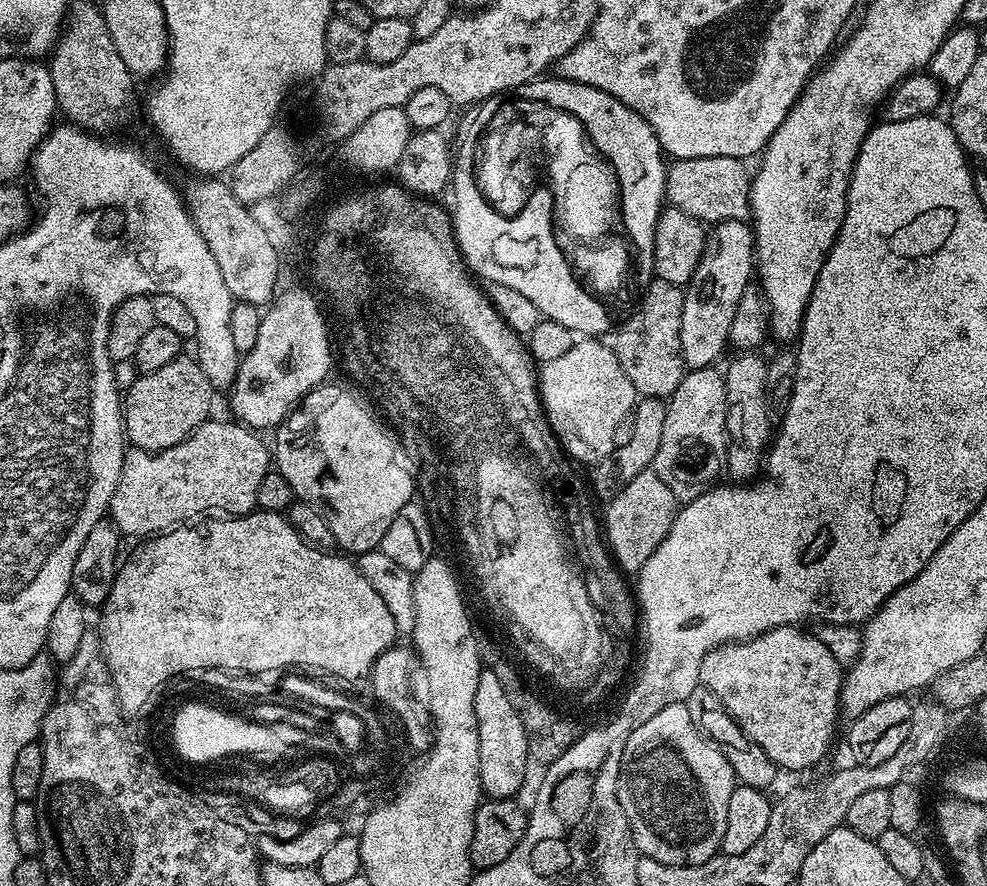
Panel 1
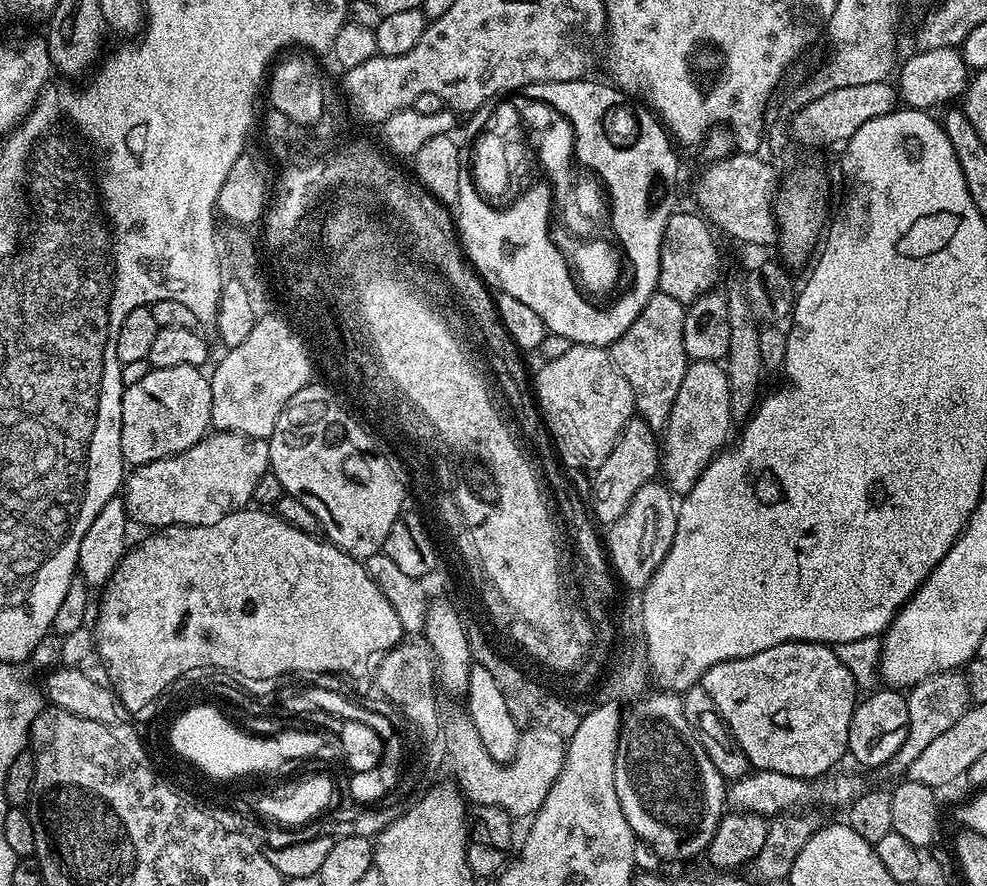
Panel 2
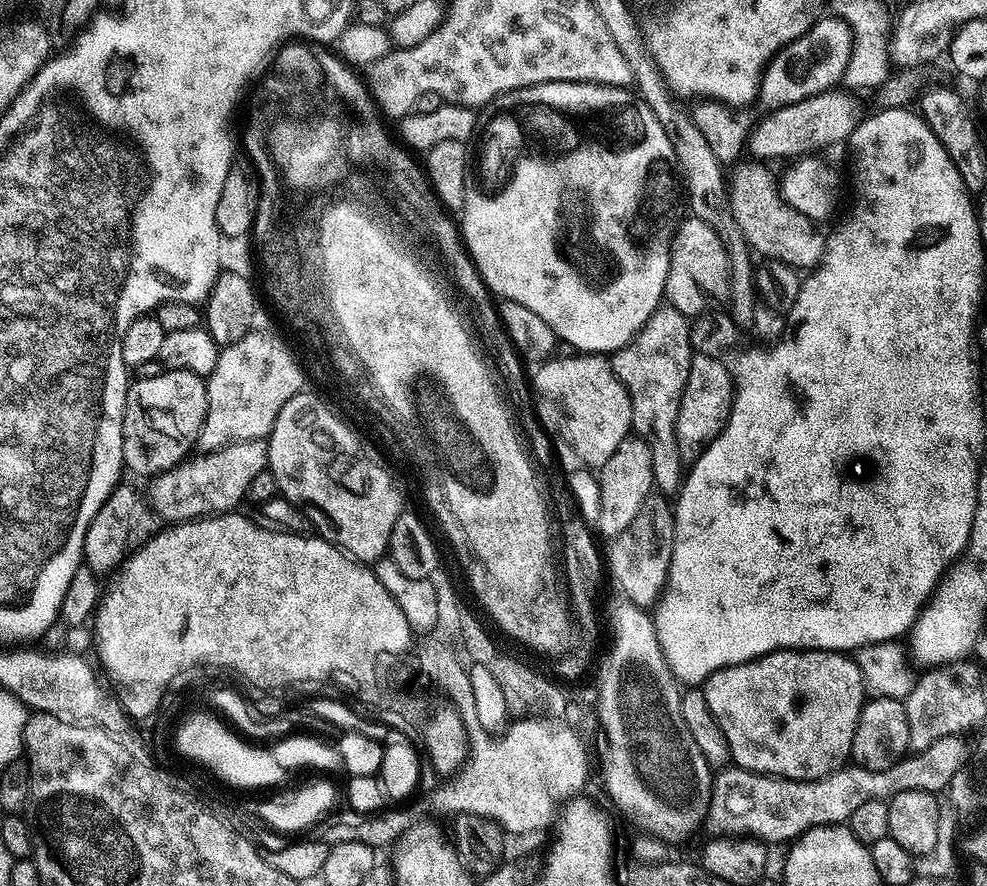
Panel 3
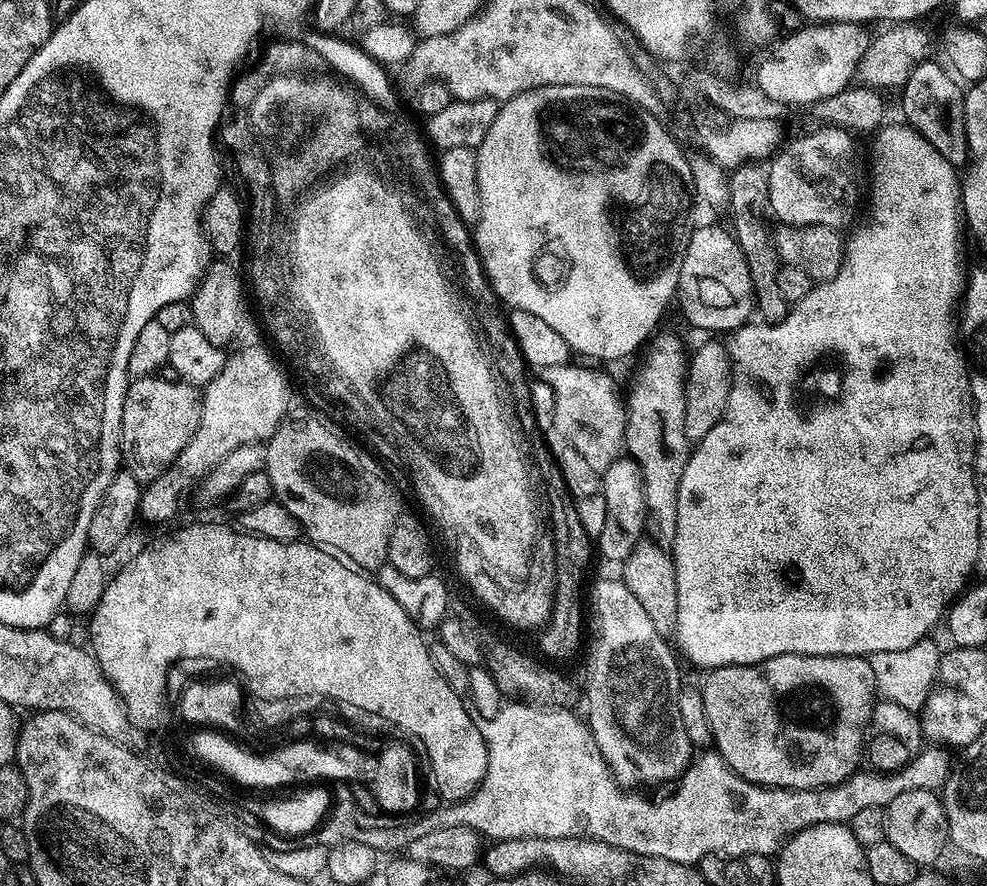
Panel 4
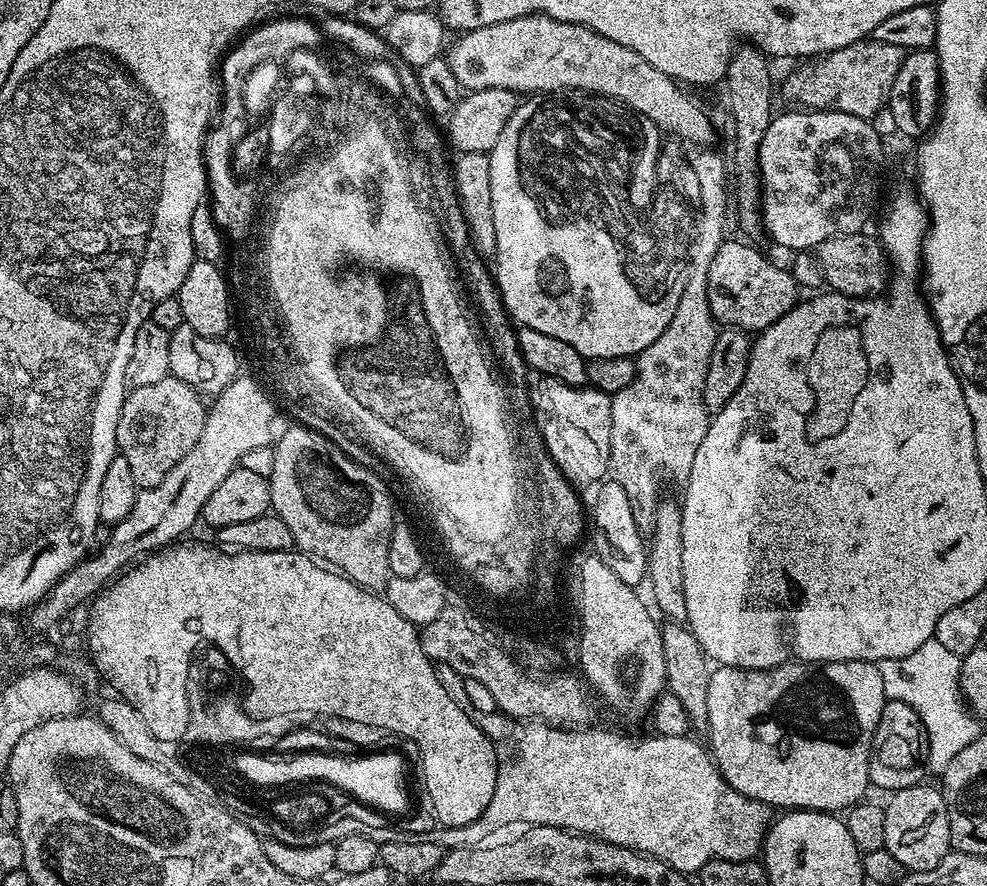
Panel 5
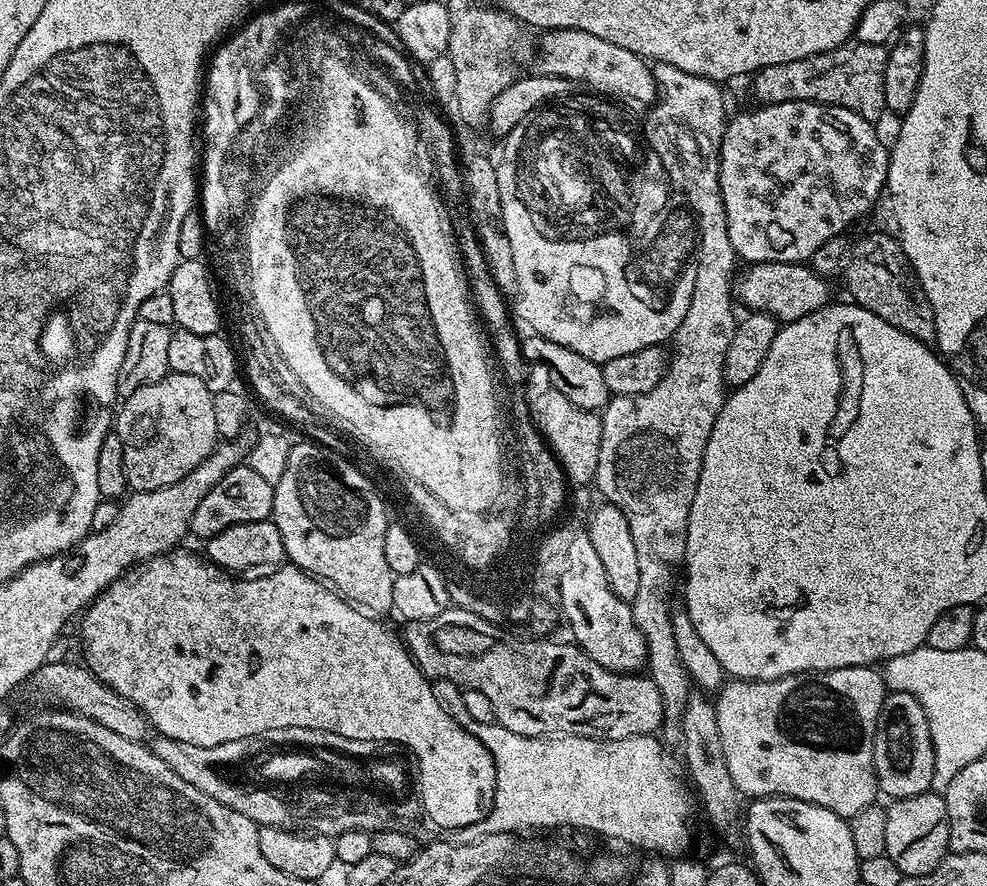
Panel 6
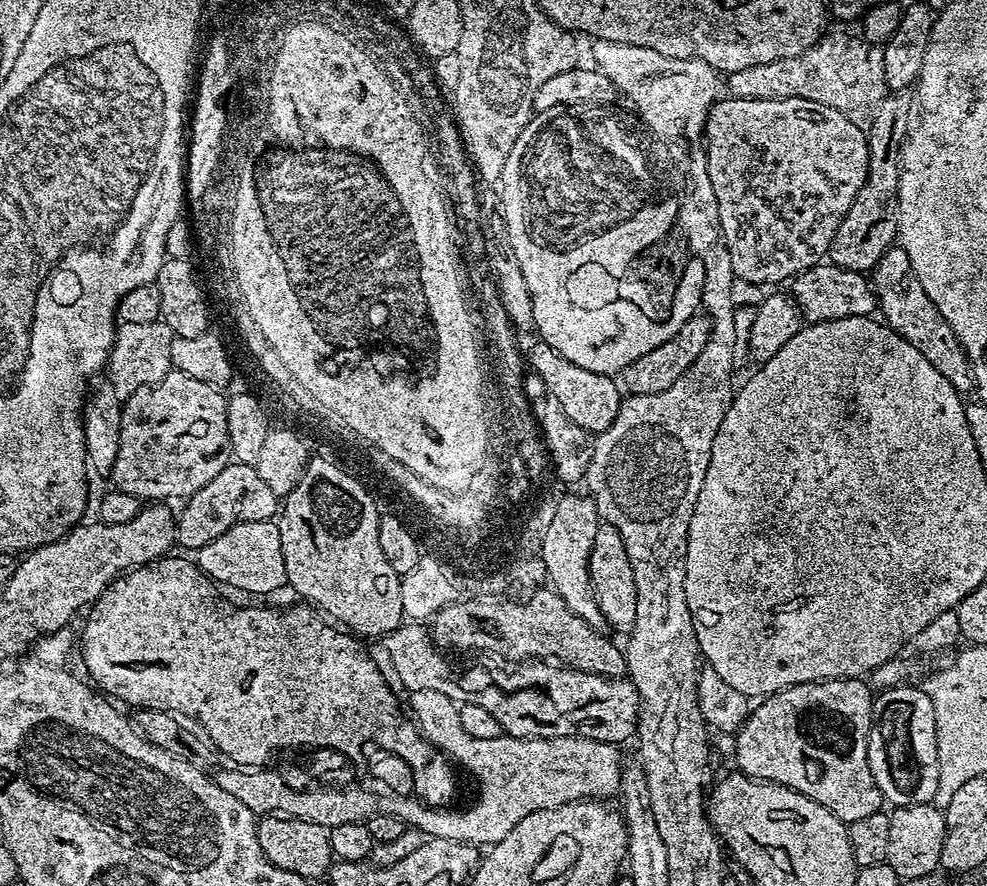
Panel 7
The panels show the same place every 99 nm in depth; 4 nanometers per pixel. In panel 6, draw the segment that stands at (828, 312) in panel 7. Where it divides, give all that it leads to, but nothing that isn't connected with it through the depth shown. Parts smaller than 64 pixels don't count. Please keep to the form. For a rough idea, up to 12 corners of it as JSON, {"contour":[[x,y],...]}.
{"contour":[[807,263],[749,264],[734,280],[745,309],[789,324],[833,299]]}

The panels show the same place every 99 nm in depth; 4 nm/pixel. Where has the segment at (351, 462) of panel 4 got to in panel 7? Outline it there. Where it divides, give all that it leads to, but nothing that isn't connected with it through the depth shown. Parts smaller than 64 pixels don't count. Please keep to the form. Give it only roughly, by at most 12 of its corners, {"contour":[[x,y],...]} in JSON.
{"contour":[[313,455],[279,505],[287,587],[357,637],[405,619],[364,480]]}

